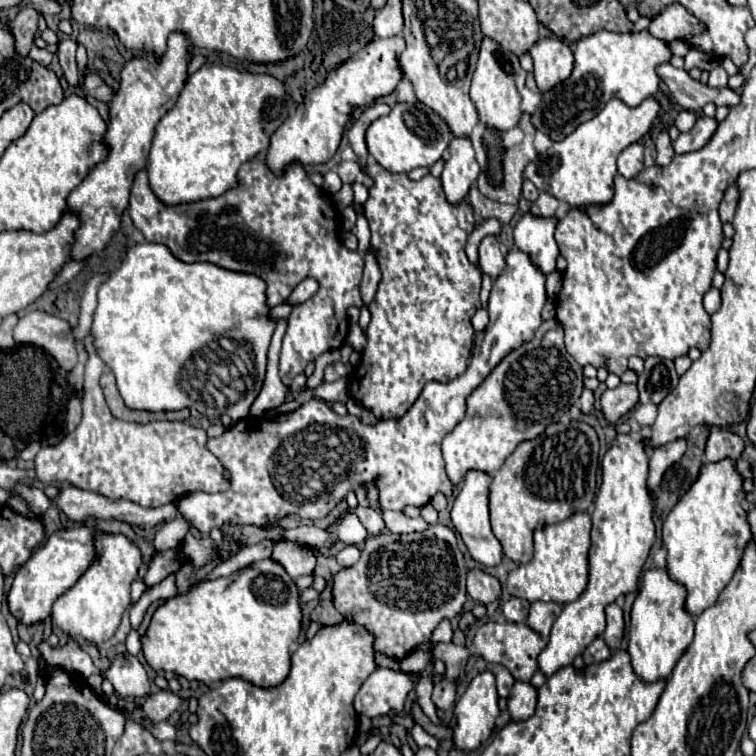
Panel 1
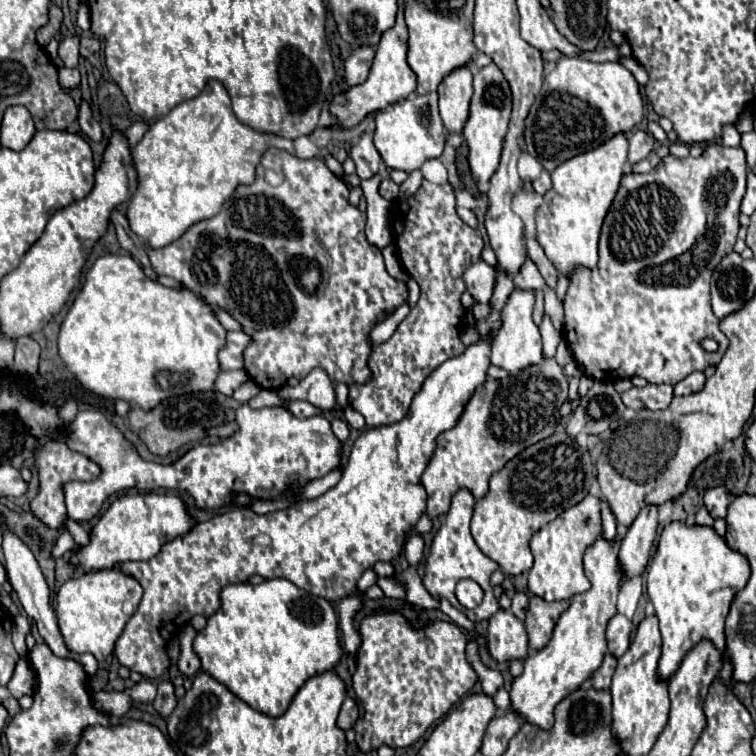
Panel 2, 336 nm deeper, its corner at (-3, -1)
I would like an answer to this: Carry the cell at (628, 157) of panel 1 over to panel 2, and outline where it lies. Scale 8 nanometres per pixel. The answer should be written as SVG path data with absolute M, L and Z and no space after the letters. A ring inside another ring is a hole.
M642 130L632 132L628 142L630 142L630 150L628 150L628 162L630 164L636 164L636 162L644 160L656 146L654 136L650 132L642 132Z

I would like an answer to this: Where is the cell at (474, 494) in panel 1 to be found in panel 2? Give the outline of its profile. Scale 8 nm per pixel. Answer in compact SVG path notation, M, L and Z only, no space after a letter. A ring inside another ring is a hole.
M458 490L452 498L452 506L450 512L446 516L446 522L438 528L438 532L434 534L432 546L430 546L430 554L426 558L426 566L424 566L424 576L422 576L422 584L424 588L430 592L432 598L440 600L446 598L454 608L458 608L460 612L464 612L468 616L468 620L472 622L480 622L480 620L488 620L492 616L492 612L496 612L498 600L492 594L492 586L490 586L490 576L494 570L498 570L498 564L494 560L490 560L486 554L482 554L482 550L476 546L472 534L470 534L470 518L472 518L472 510L474 510L474 498L468 490ZM462 578L470 578L474 582L480 584L480 588L484 590L484 602L480 606L476 606L474 610L462 608L460 602L454 596L456 584Z

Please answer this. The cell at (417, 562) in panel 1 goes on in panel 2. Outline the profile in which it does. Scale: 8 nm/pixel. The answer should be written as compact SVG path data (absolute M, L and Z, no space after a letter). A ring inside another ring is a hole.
M392 612L392 614L372 614L362 620L360 624L360 638L362 644L356 652L356 672L352 674L352 688L356 700L362 706L362 716L354 724L356 744L358 750L370 754L380 746L390 748L408 748L416 740L424 736L424 732L438 722L448 710L462 700L476 684L478 674L474 672L472 664L466 660L466 644L468 638L456 624L448 622L430 622L424 630L414 632L408 618Z

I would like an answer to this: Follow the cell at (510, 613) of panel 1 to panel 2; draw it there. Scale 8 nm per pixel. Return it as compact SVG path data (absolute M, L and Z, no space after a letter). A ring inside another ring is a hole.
M516 592L516 596L512 598L512 612L514 612L520 620L524 620L526 608L528 608L528 596L526 596L524 592Z

